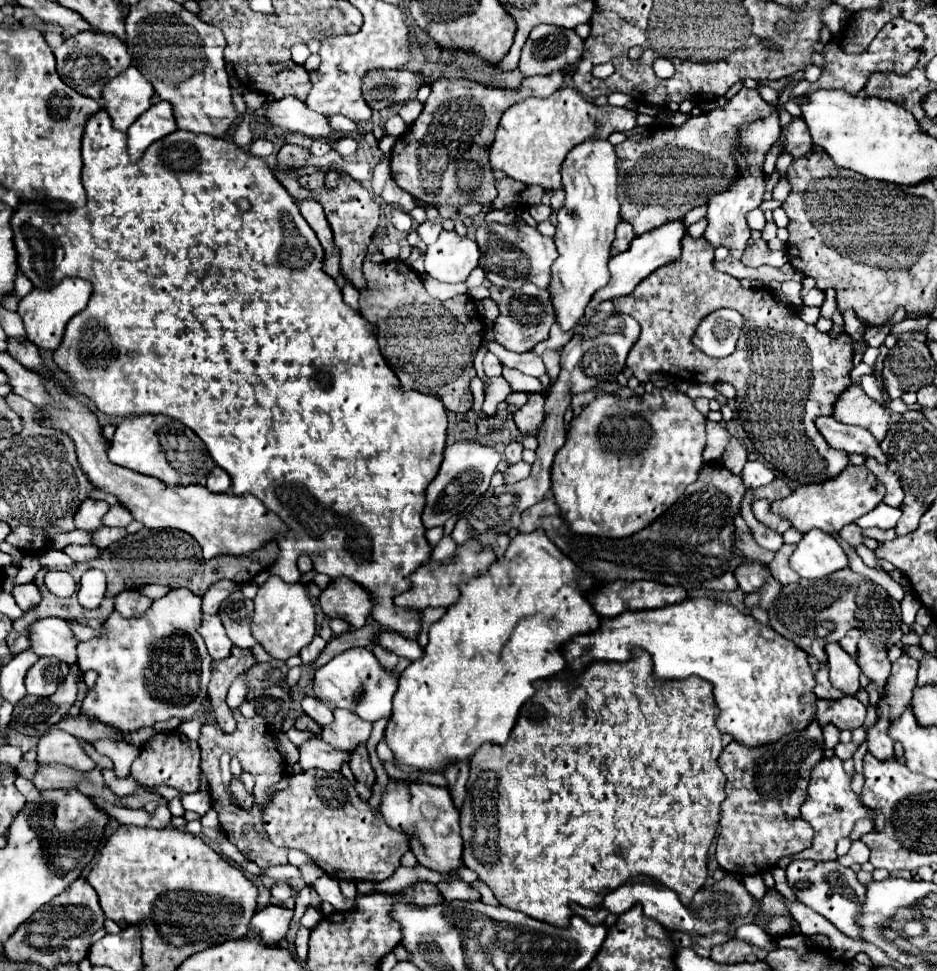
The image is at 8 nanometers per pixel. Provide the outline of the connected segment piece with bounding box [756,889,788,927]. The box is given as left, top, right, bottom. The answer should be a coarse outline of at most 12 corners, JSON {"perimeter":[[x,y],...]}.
{"perimeter":[[774,889],[762,899],[756,925],[764,927],[762,917],[788,915],[782,895]]}

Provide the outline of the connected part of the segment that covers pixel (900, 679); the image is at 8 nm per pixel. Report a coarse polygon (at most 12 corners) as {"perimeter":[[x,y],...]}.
{"perimeter":[[902,655],[892,665],[880,717],[896,719],[912,699],[920,663]]}

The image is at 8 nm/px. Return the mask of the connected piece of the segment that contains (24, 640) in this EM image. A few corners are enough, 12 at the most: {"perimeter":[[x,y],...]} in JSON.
{"perimeter":[[26,631],[8,641],[14,655],[30,647]]}

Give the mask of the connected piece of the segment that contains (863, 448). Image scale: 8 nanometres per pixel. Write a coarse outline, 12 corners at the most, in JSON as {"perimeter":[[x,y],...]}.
{"perimeter":[[818,417],[830,447],[888,463],[880,443],[856,425]]}

